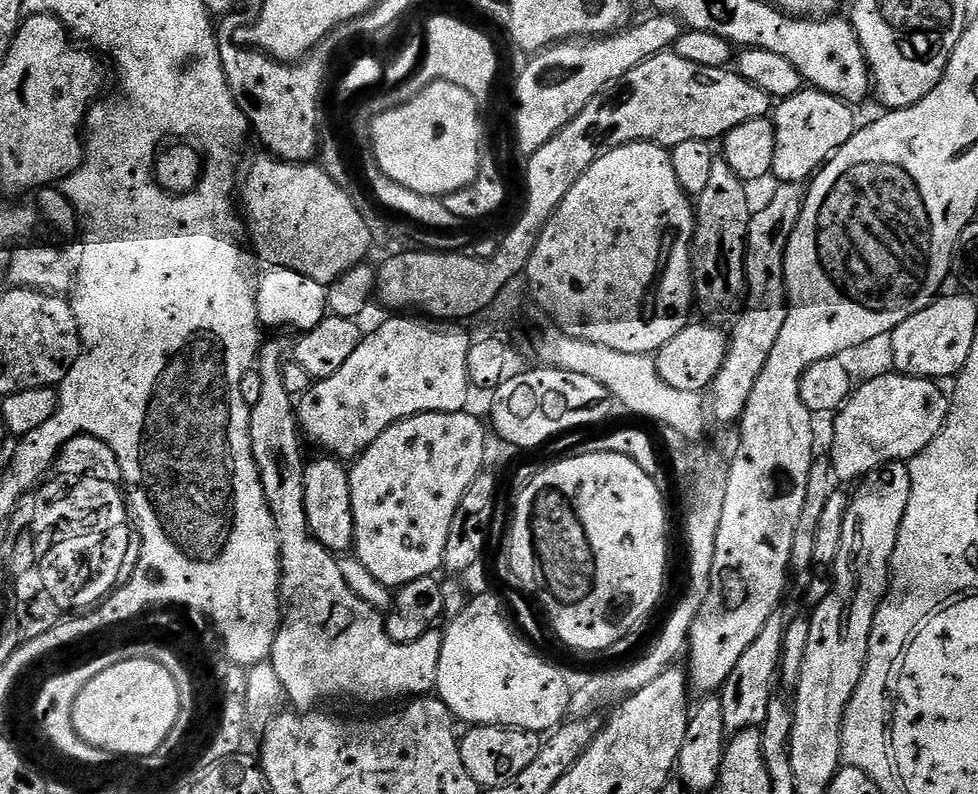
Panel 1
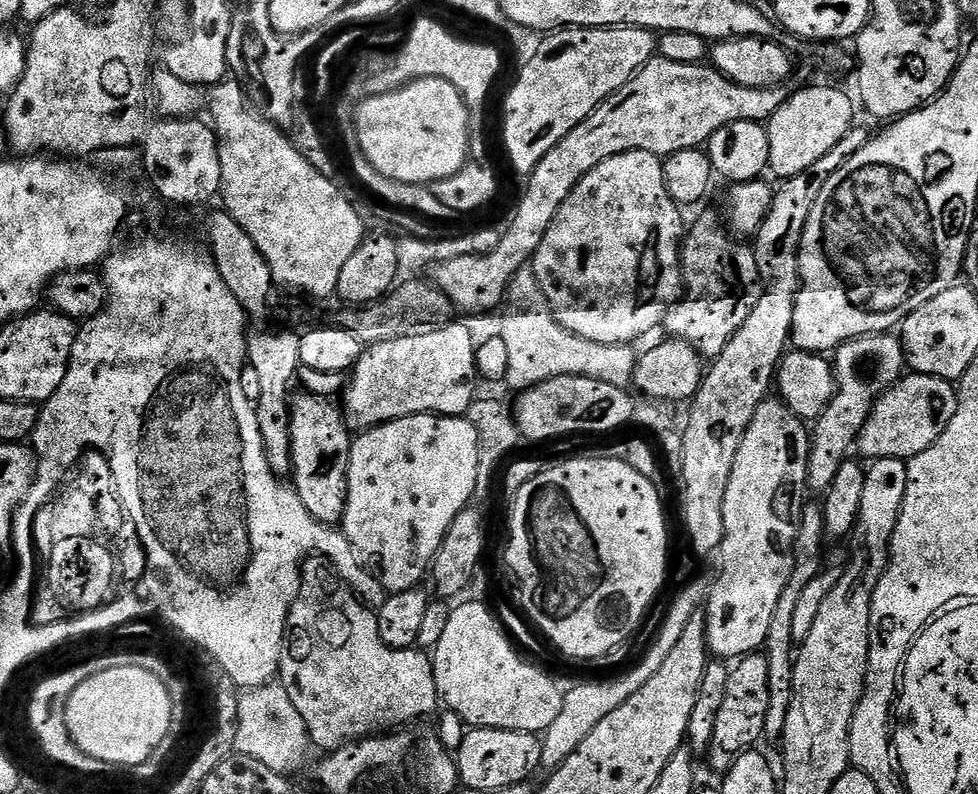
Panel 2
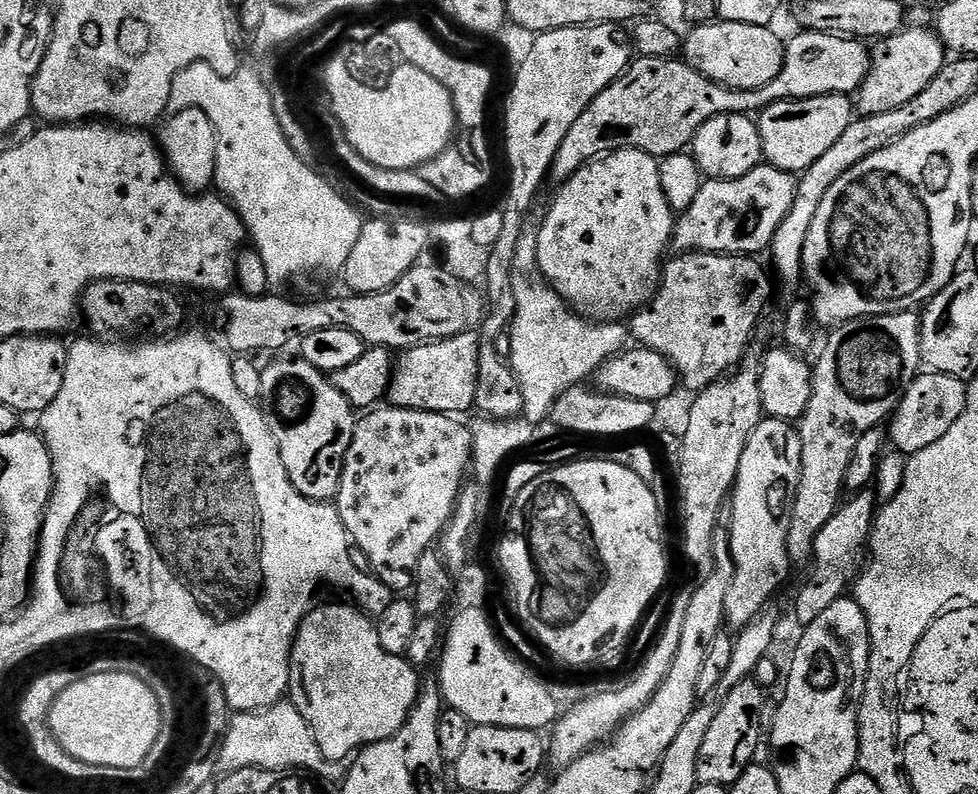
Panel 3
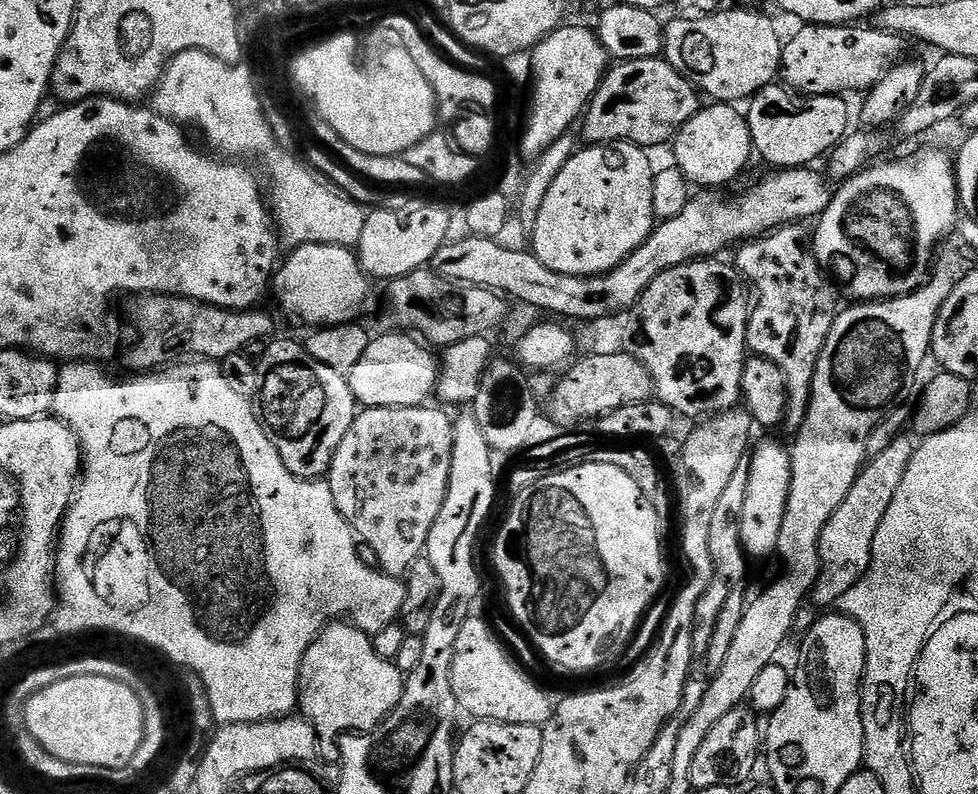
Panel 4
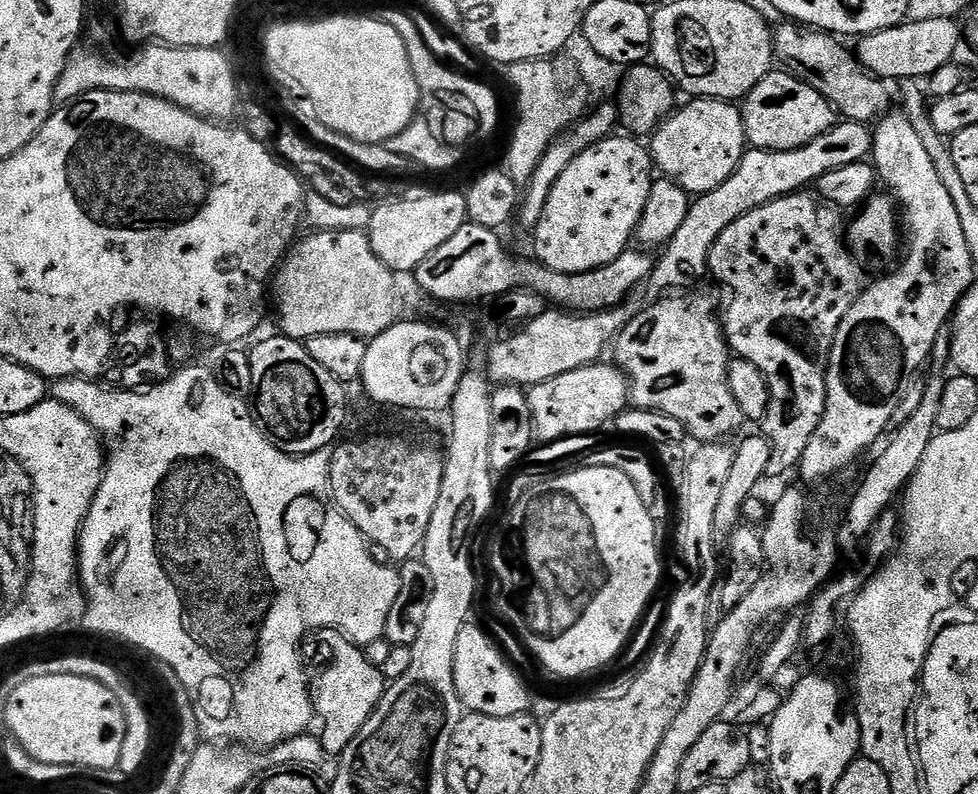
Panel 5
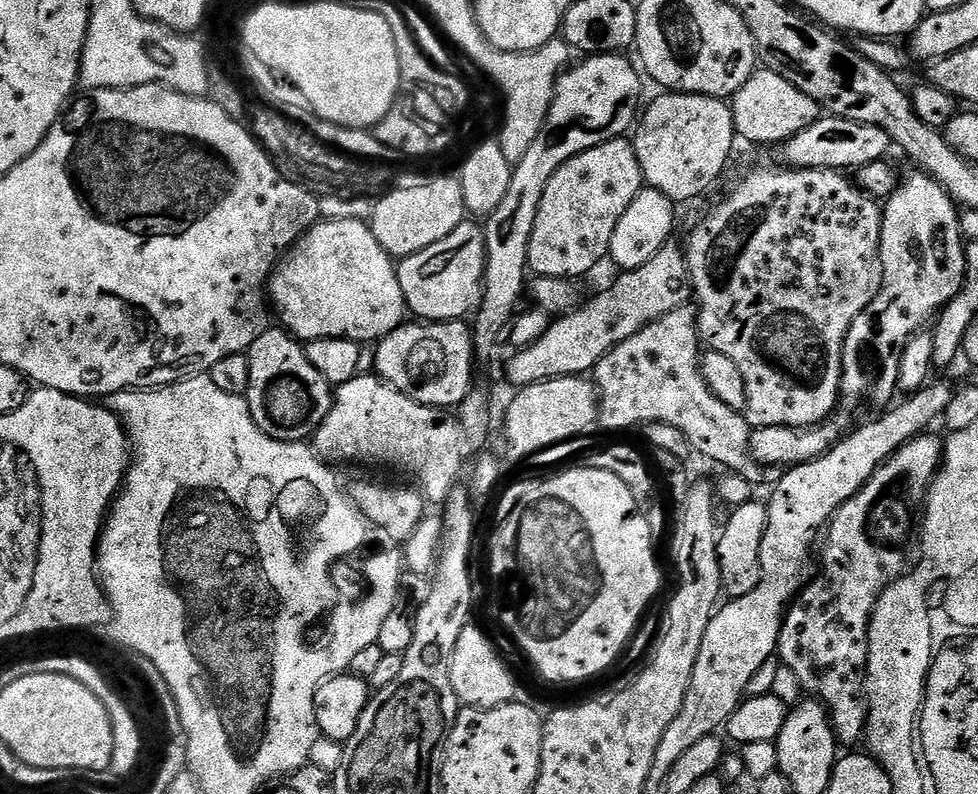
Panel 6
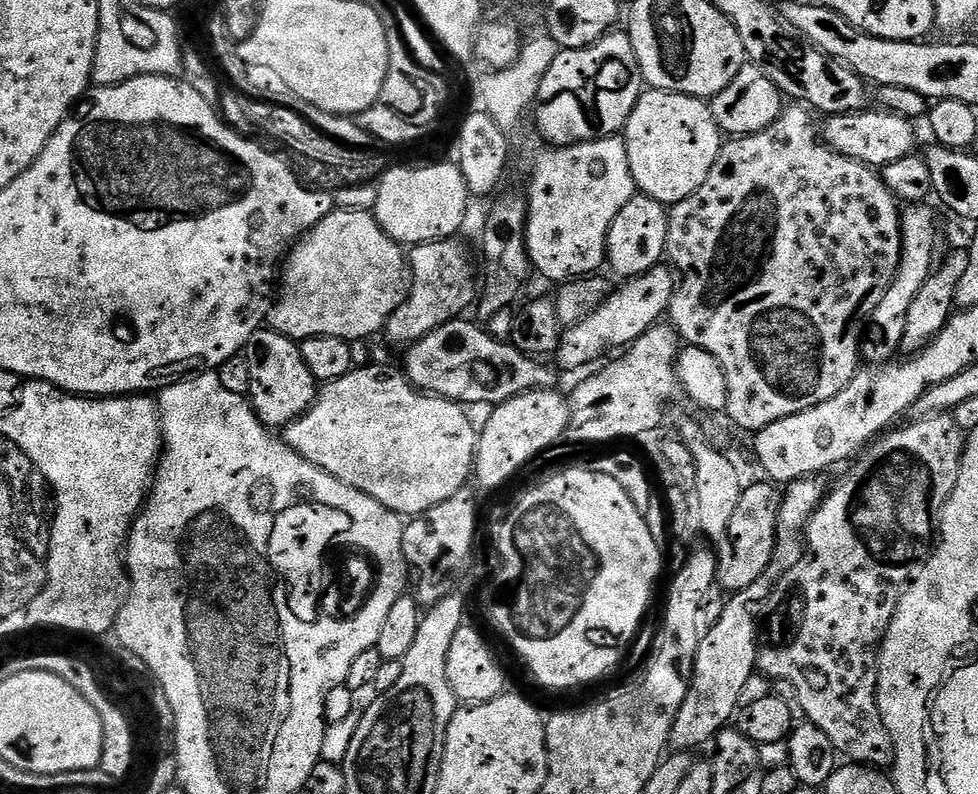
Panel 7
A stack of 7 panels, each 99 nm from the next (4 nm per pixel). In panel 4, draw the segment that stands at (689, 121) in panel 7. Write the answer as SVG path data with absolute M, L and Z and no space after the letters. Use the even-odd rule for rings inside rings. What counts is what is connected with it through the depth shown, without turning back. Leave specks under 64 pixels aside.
M712 102L701 107L699 112L680 128L676 135L675 167L687 178L689 185L699 186L704 190L720 190L731 180L736 180L744 172L744 167L754 160L752 135L748 129L748 122L739 107L728 102Z

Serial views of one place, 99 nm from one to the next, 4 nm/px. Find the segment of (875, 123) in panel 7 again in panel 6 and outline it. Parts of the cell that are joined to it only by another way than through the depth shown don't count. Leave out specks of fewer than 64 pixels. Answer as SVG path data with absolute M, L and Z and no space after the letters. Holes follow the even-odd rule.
M824 114L806 130L786 141L782 148L783 163L789 168L855 170L875 160L885 159L889 155L888 148L890 149L890 141L886 130L873 124L859 124L841 116Z

